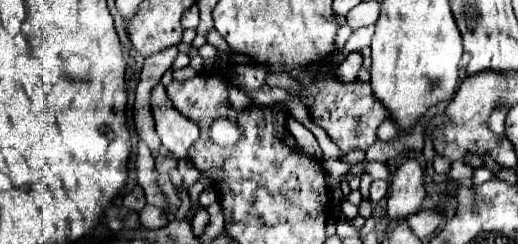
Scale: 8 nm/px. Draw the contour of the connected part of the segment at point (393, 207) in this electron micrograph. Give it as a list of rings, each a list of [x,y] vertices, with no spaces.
[[[404,158],[404,162],[394,170],[392,194],[388,196],[388,216],[392,216],[392,220],[406,218],[422,206],[422,178],[422,166],[414,158]]]

